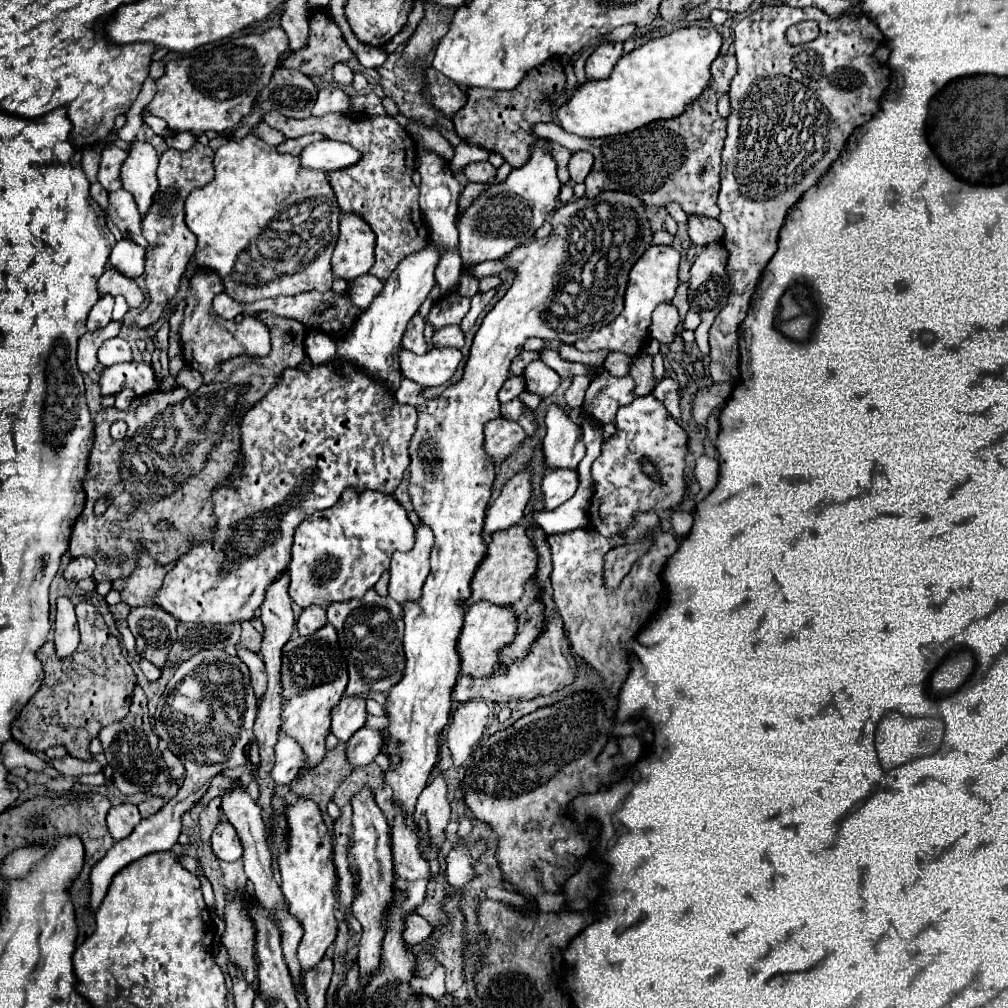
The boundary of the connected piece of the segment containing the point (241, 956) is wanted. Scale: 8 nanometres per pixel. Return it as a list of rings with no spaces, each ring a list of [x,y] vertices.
[[[226,904],[224,922],[226,930],[222,934],[222,944],[228,952],[228,962],[238,966],[246,982],[252,984],[256,978],[256,962],[252,960],[252,920],[248,920],[244,904]]]

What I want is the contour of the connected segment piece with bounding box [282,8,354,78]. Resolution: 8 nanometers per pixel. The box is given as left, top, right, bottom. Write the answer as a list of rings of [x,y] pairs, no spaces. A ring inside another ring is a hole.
[[[328,8],[310,10],[310,38],[300,50],[290,52],[282,66],[300,70],[306,76],[322,76],[338,62],[348,62],[354,52],[348,48],[338,24],[332,20]]]

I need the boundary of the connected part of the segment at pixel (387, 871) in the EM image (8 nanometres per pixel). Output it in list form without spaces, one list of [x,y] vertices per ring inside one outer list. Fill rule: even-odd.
[[[364,786],[352,796],[352,844],[350,844],[350,858],[354,860],[358,872],[356,896],[352,902],[352,916],[362,924],[364,932],[360,938],[360,954],[358,964],[362,972],[362,984],[366,984],[368,974],[380,962],[380,942],[382,942],[382,928],[380,920],[392,900],[392,852],[390,852],[390,838],[388,838],[388,822],[378,804],[374,802],[374,792]]]

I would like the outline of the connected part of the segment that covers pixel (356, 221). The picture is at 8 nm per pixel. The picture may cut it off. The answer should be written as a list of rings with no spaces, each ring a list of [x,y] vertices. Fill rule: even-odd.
[[[360,216],[340,220],[340,238],[332,254],[332,272],[346,282],[368,274],[374,264],[374,234]]]

